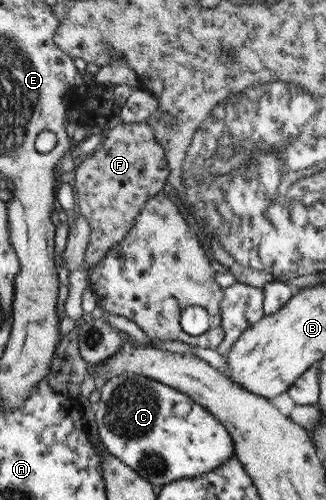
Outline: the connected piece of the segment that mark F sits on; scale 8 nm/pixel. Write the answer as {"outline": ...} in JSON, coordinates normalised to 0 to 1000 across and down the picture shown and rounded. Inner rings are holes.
{"outline":[[[377,244],[337,258],[288,308],[221,346],[239,386],[233,420],[264,434],[282,458],[255,522],[258,546],[273,556],[325,506],[396,468],[442,406],[500,382],[521,342],[503,296],[472,272],[466,252],[448,244]]]}

